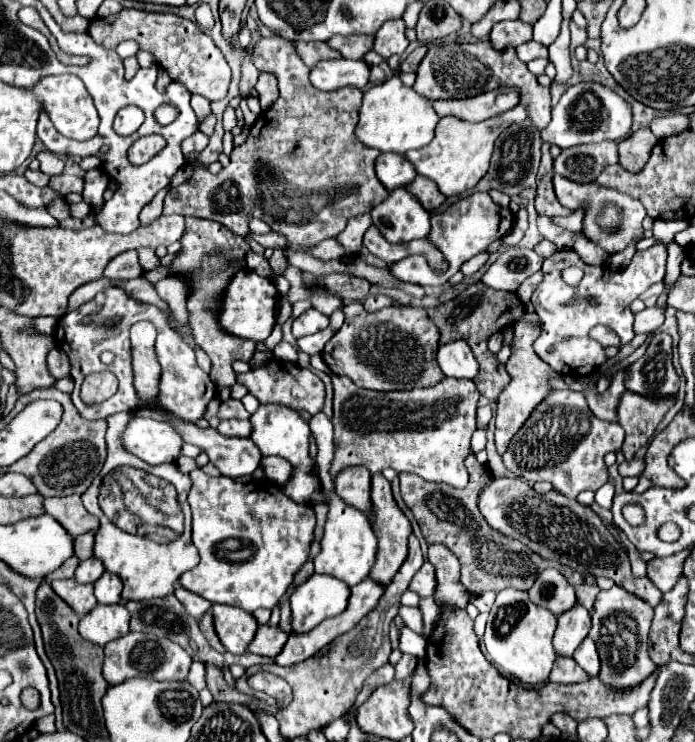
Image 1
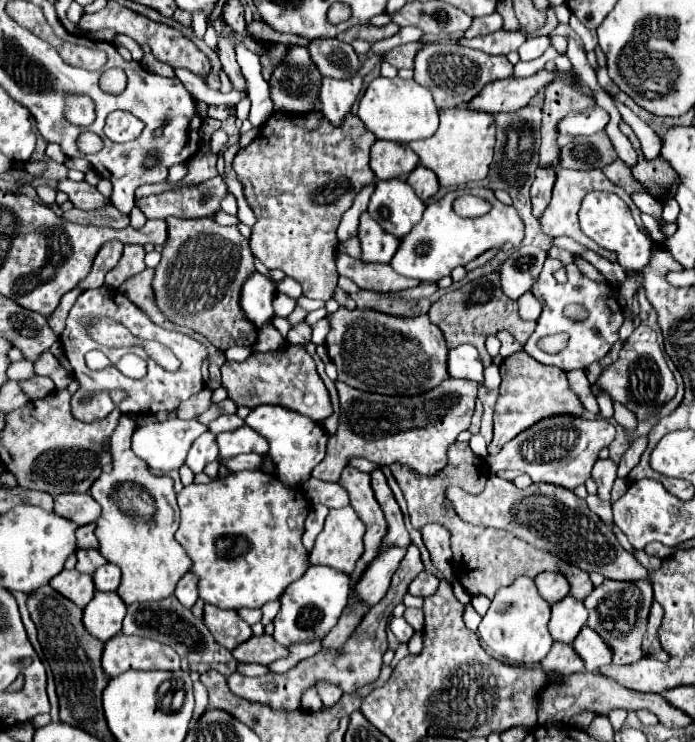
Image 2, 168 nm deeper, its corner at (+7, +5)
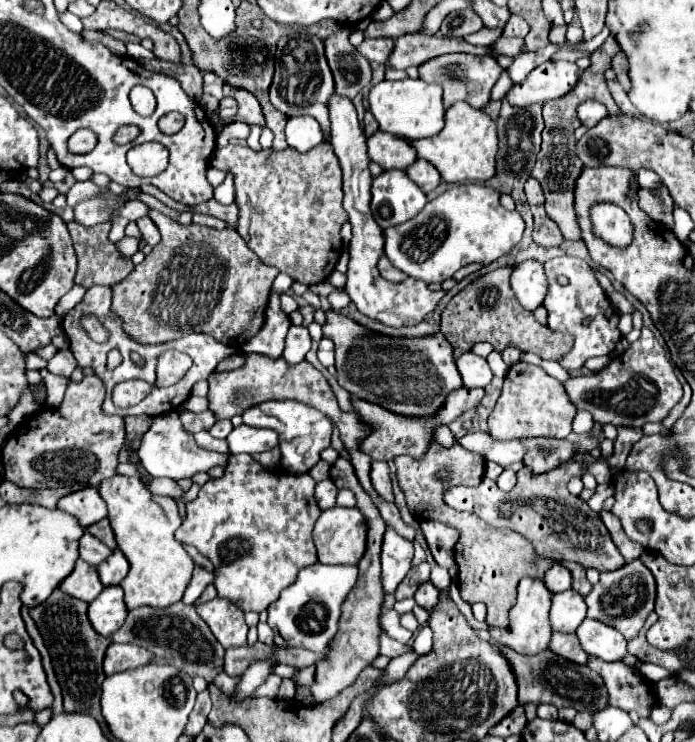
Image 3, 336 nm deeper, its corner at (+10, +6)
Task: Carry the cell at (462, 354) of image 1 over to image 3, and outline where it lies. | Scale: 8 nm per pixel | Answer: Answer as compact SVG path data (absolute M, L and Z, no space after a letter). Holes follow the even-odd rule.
M466 352L456 360L456 366L460 370L460 376L464 380L466 388L484 388L492 382L492 370L486 362L486 358L476 356L474 352Z

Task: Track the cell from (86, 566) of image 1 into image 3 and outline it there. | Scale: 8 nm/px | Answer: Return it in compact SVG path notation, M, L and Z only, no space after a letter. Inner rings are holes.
M84 532L84 536L80 538L80 558L82 560L86 560L88 564L98 566L110 554L112 554L112 550L108 546L104 546L104 542L100 542L98 538L92 538L92 534Z

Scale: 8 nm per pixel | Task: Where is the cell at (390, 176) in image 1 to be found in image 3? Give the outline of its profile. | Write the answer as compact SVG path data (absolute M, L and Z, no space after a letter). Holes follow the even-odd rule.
M374 132L368 138L368 156L374 162L380 162L384 170L400 168L406 170L412 162L416 162L416 150L410 140L396 138L388 132Z

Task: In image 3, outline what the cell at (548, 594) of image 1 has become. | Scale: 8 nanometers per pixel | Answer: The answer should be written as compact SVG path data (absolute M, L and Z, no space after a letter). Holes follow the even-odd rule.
M552 564L550 570L546 572L544 576L544 584L548 586L550 592L562 592L562 590L568 590L570 584L572 584L572 574L568 568L564 568L562 564Z

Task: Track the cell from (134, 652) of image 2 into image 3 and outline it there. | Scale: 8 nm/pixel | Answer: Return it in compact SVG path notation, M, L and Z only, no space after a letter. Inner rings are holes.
M110 644L106 650L106 658L104 658L104 672L106 676L112 676L116 672L144 666L152 658L154 656L148 650L136 644Z

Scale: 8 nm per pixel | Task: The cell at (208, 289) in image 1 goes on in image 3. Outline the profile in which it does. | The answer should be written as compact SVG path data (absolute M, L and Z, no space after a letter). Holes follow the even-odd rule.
M150 210L148 216L158 226L162 234L162 242L152 248L152 252L144 258L142 264L134 266L132 274L112 286L112 312L122 320L124 332L132 336L136 342L144 344L162 344L170 342L194 332L210 334L218 342L242 348L248 338L260 332L266 320L268 296L272 290L272 282L278 276L278 270L266 266L244 242L244 238L234 228L214 230L206 226L180 226L172 218L160 214L158 210Z

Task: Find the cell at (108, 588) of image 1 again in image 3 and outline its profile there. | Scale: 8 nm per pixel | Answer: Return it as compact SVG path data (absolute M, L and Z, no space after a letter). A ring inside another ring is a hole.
M114 550L110 558L106 558L100 566L100 580L104 586L112 586L112 584L120 584L126 574L130 570L130 562L124 558L124 554L120 554L120 550Z

